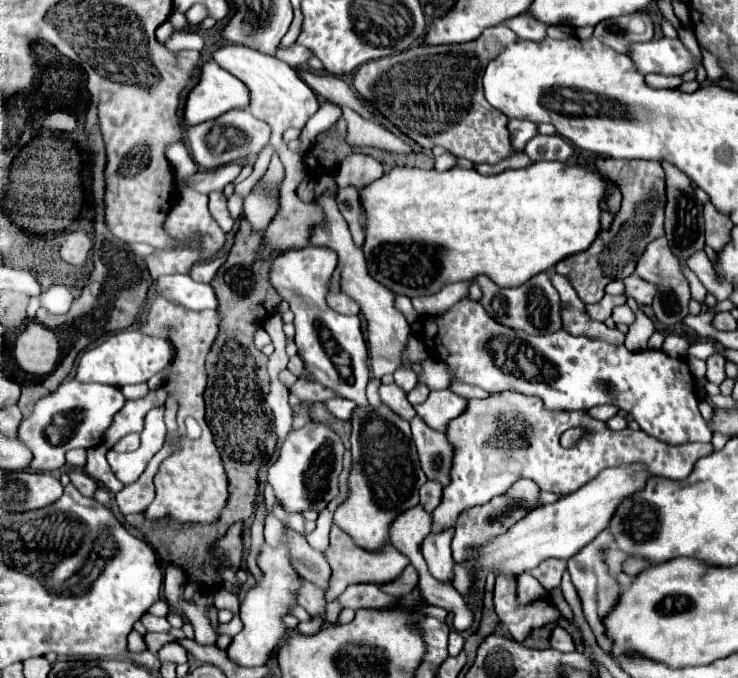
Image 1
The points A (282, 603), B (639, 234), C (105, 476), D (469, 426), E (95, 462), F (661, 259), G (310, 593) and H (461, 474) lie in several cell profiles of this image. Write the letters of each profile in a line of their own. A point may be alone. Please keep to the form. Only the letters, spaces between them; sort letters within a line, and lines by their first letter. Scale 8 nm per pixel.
A
B
C E
D H
F
G

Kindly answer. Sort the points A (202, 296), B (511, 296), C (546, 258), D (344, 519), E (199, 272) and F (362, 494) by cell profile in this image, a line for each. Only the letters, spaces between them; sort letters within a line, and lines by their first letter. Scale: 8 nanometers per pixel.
A
B
C
D F
E

